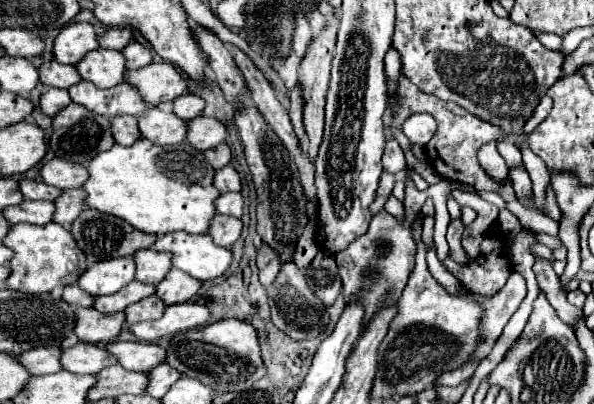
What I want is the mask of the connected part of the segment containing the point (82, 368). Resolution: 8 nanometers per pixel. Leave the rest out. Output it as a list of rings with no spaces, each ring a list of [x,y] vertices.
[[[78,343],[72,349],[62,351],[62,369],[70,373],[92,373],[96,375],[108,365],[114,365],[116,359],[104,351],[102,345],[92,343]]]

